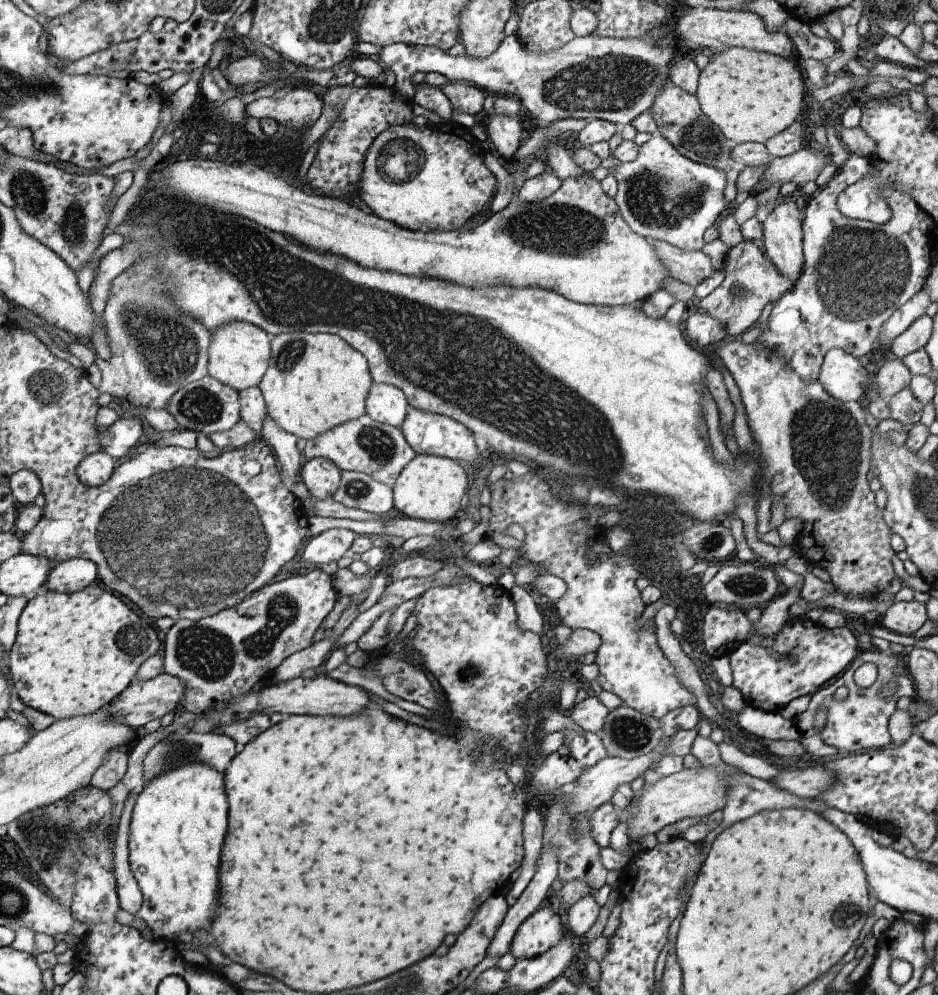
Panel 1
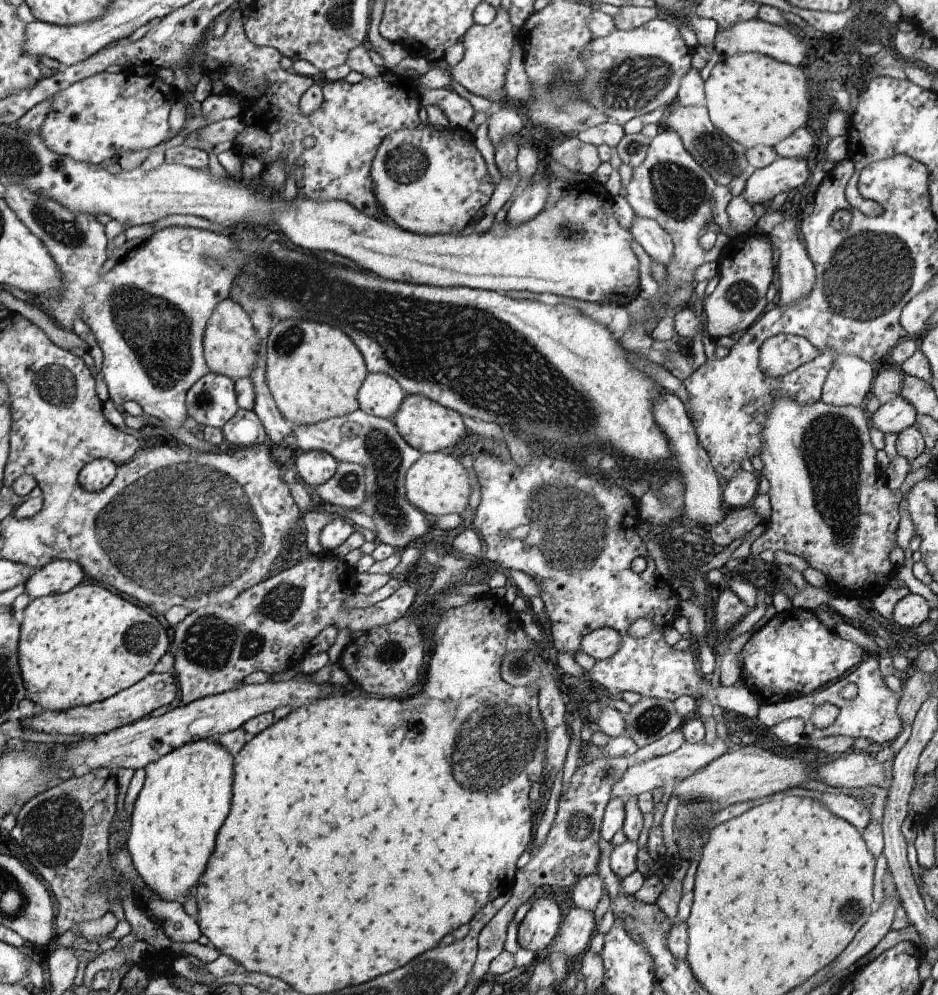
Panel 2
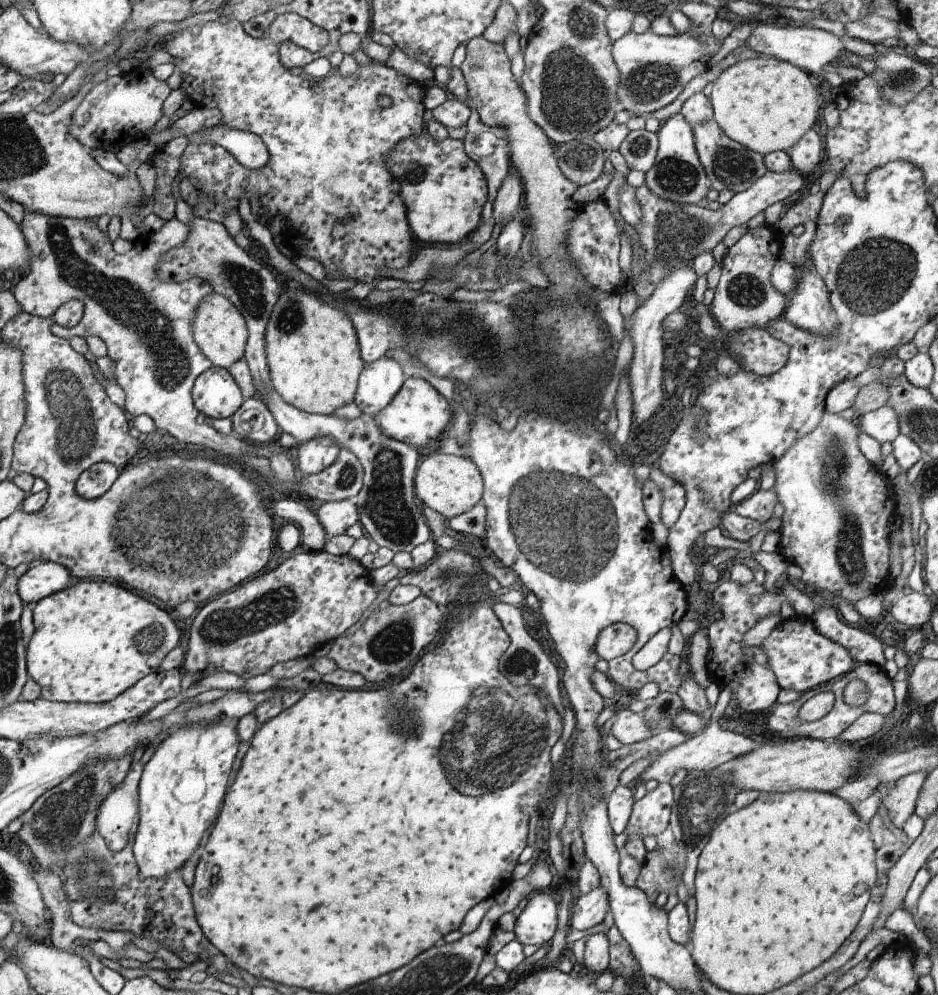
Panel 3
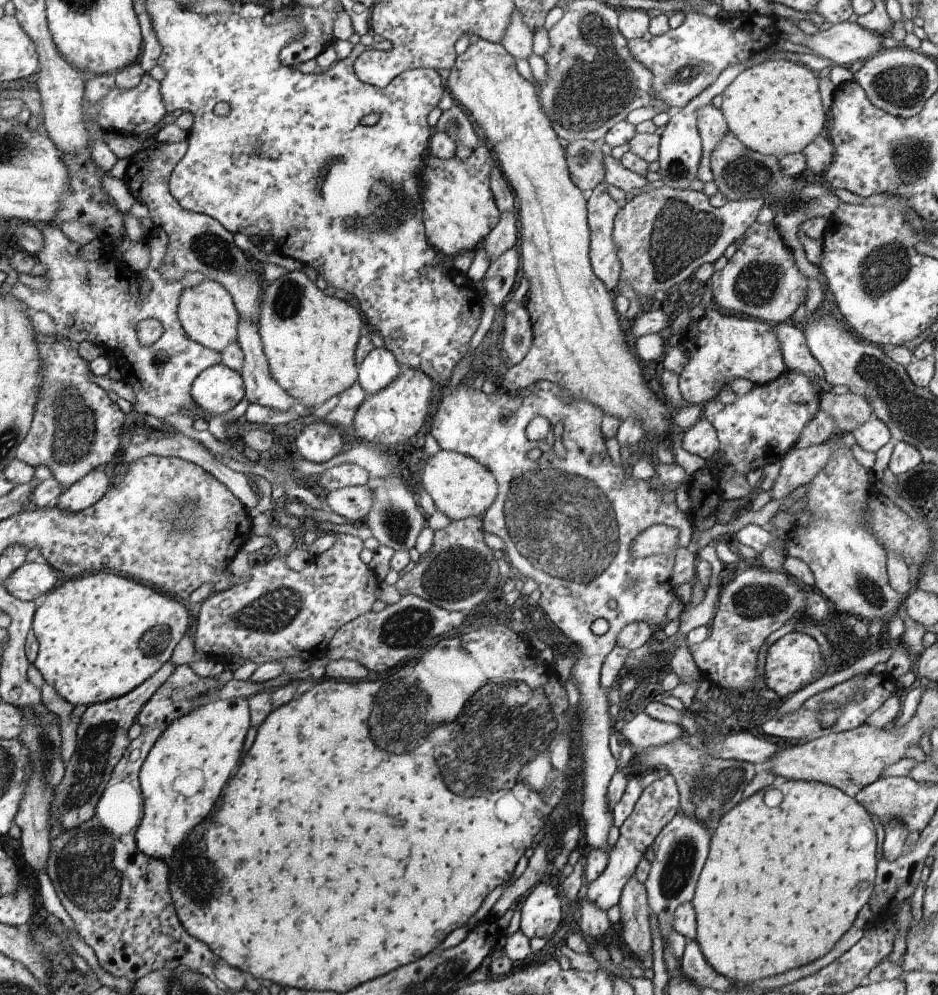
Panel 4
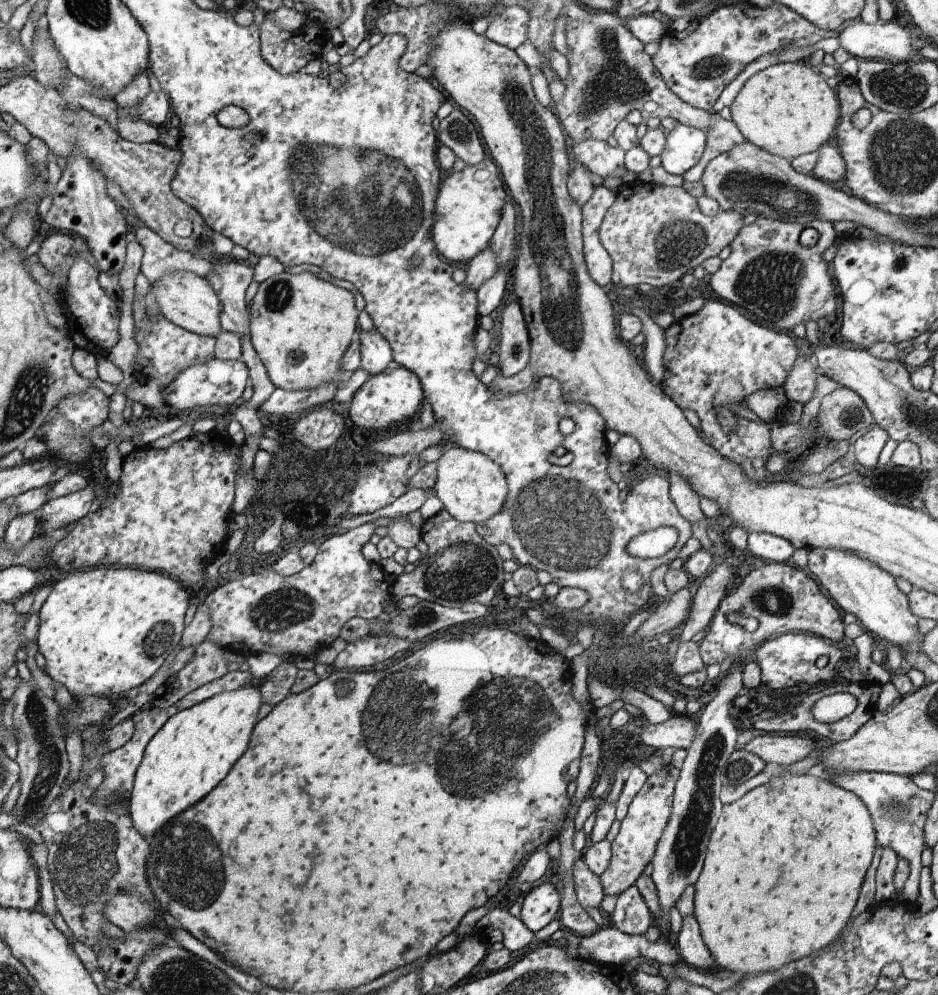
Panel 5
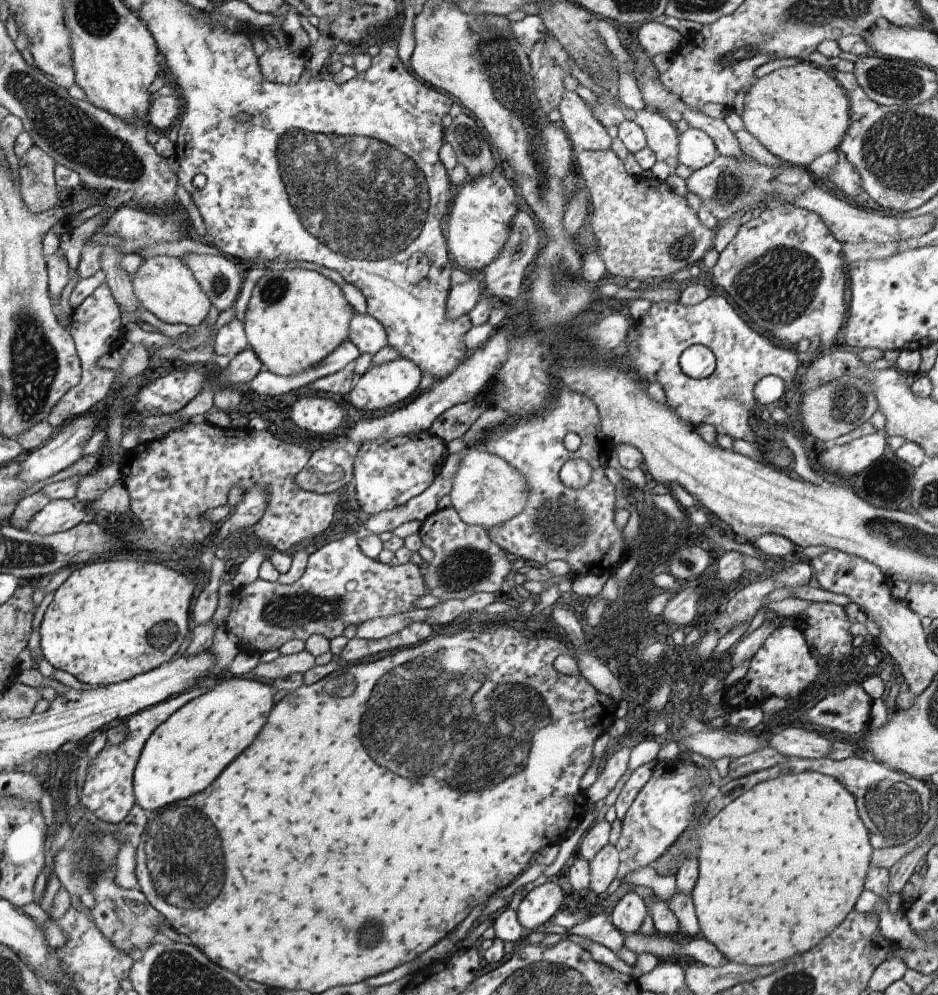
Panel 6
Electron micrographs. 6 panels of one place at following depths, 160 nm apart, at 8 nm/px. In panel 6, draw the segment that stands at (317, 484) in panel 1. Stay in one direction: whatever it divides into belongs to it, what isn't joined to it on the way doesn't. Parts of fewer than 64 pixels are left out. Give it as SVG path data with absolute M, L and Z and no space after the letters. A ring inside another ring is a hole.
M306 394L291 407L292 420L302 429L314 434L332 434L342 424L342 407L328 396Z

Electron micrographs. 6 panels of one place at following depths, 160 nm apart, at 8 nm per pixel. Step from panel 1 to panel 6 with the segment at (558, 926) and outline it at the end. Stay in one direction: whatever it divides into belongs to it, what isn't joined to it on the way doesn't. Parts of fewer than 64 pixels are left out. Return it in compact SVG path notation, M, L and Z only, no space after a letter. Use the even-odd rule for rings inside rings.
M551 881L530 890L518 906L518 922L528 932L535 931L561 910L564 894L565 891Z

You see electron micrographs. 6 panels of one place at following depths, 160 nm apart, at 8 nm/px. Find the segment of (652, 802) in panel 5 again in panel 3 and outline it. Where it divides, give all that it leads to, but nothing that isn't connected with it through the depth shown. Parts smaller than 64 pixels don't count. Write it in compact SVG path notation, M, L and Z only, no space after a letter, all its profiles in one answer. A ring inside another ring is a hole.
M660 783L633 804L631 818L623 832L627 840L635 835L643 840L647 835L666 830L674 802L672 789L670 783ZM600 884L589 893L578 897L572 914L571 930L590 930L592 926L603 922L608 910L610 907L607 890Z

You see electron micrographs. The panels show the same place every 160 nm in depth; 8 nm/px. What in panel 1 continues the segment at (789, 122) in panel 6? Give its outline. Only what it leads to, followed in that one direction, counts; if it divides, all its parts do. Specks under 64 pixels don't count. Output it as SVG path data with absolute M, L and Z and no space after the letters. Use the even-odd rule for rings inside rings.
M732 47L713 55L706 67L701 70L696 96L702 112L732 144L765 143L800 120L802 110L806 106L806 85L804 74L793 59L744 47Z

